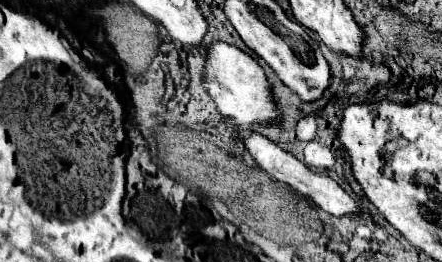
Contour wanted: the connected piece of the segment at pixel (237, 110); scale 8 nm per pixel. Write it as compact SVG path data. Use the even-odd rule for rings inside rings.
M213 41L207 47L207 57L203 63L203 87L215 101L219 113L237 119L243 127L249 127L255 121L271 123L279 117L263 69L247 53L229 43Z

